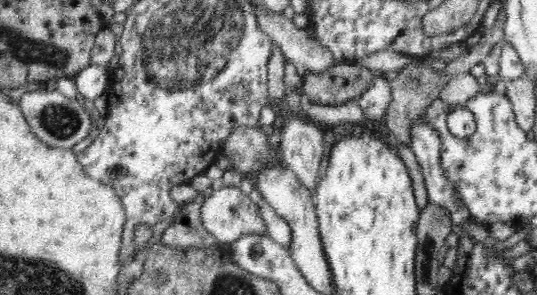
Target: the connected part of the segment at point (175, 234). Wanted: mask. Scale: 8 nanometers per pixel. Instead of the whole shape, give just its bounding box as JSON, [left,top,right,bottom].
[160,200,219,249]

